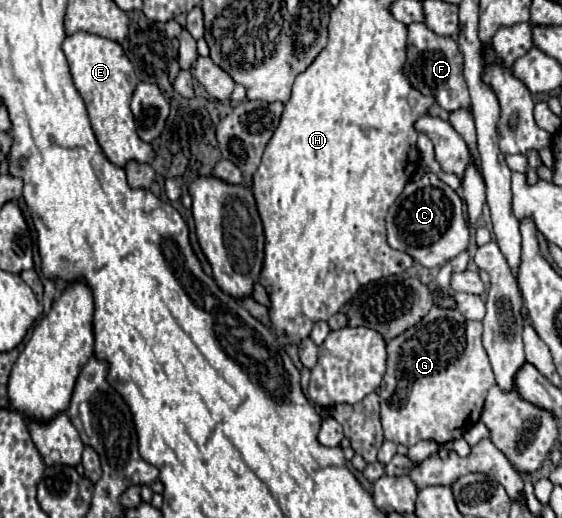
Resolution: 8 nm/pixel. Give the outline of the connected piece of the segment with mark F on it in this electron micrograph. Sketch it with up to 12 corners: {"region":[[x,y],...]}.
{"region":[[411,23],[405,71],[451,113],[471,113],[463,53]]}

